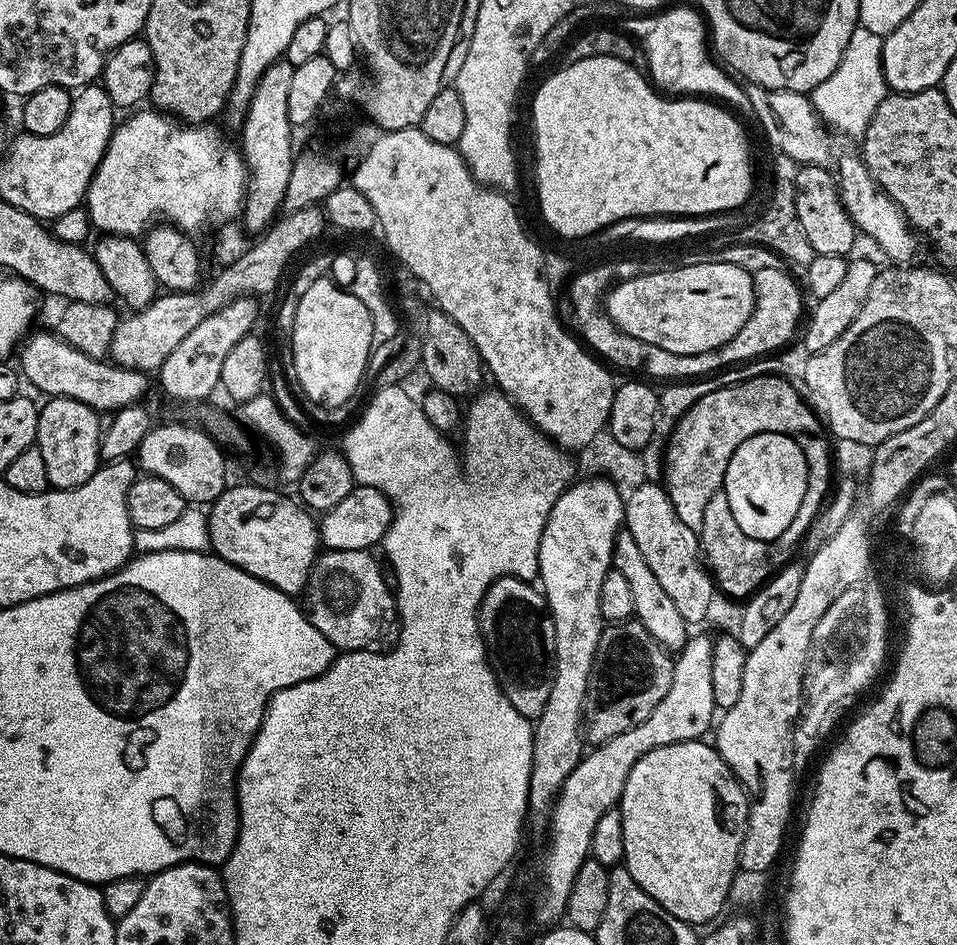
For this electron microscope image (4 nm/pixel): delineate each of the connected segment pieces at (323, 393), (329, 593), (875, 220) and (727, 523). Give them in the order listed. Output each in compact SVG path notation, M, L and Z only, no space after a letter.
M325 278L314 282L298 302L296 317L290 333L292 339L292 360L290 366L297 372L297 380L302 390L314 403L324 404L328 409L342 407L349 403L352 395L360 388L360 379L368 368L368 355L374 352L371 335L370 311L349 290L340 289L332 281Z
M336 546L340 548L332 548L327 552L327 550L321 551L319 555L316 557L316 561L314 562L314 566L310 570L310 574L308 575L308 586L304 589L302 593L302 604L306 609L306 615L308 621L311 622L319 632L332 645L336 647L337 650L368 650L373 647L372 644L376 639L379 638L380 635L383 634L384 631L387 630L388 627L393 627L394 621L398 616L398 609L396 607L396 597L394 595L393 589L390 587L389 581L388 584L384 581L384 572L380 569L380 564L378 561L372 557L373 553L368 550L350 550L346 546Z
M859 155L848 156L845 160L837 162L834 172L838 177L840 201L844 203L844 209L850 214L857 229L874 238L893 265L911 265L915 261L912 259L915 258L921 241L908 219L902 214L900 207L876 185L876 179L868 173L868 167L864 165L863 159Z
M722 490L715 493L704 511L702 528L698 533L707 567L712 573L717 587L734 597L741 600L751 597L771 575L769 545L760 539L750 538L738 527L738 522L734 520L731 513L730 504Z

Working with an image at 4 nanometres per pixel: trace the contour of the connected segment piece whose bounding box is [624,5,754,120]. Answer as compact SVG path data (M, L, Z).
M673 5L659 12L634 16L624 28L629 35L636 38L646 32L644 54L646 60L648 56L648 72L651 81L659 89L668 90L664 88L676 86L680 91L677 93L680 94L697 94L726 100L724 102L733 107L743 119L754 118L747 89L742 84L736 84L738 82L719 63L716 65L712 62L713 57L706 39L706 22L697 9Z

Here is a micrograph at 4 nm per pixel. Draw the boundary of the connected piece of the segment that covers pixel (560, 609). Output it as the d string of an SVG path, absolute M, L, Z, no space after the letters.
M607 478L577 479L554 502L554 510L550 510L542 530L538 584L548 601L556 631L556 677L554 686L550 686L550 698L546 698L546 710L534 720L528 791L528 810L533 817L551 813L562 784L586 752L582 735L584 699L598 642L606 627L600 616L598 594L602 594L602 578L612 568L614 542L624 523L624 502L621 489Z

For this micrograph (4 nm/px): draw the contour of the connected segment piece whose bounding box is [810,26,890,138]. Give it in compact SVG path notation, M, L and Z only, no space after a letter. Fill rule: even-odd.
M857 26L854 34L850 34L850 42L846 42L846 50L842 54L842 62L810 93L816 115L833 133L844 136L863 137L870 126L870 118L874 118L874 110L889 95L890 89L882 70L882 46L884 37L874 34L874 30L866 30Z

